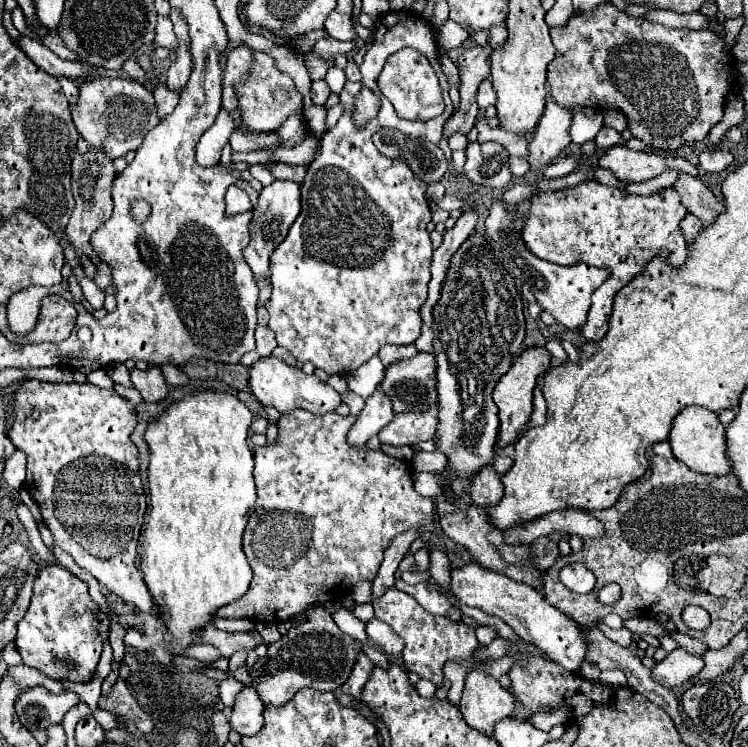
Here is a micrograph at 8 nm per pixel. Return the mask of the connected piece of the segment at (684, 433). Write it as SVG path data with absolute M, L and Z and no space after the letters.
M686 406L678 412L672 422L672 432L668 442L674 448L674 456L690 466L694 472L712 474L712 476L726 476L732 472L732 464L728 458L728 442L726 442L726 428L718 420L718 416L700 406Z

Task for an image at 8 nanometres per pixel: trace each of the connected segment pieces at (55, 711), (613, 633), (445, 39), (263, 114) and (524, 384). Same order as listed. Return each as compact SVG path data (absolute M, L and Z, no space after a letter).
M44 686L26 688L16 700L16 714L28 730L46 730L50 724L60 724L78 700L72 692L52 694Z
M598 622L598 628L602 630L602 634L606 638L610 638L612 642L620 644L620 646L630 646L632 644L632 632L628 628L620 628L620 630L614 630L610 626L606 626L604 622Z
M446 20L444 26L442 26L442 32L440 32L438 42L440 42L440 46L444 50L450 50L450 48L460 46L466 38L468 38L468 32L460 24L456 24L454 20Z
M258 52L258 60L254 60L254 72L258 72L254 80L246 80L246 84L238 84L238 98L242 104L242 114L244 114L246 124L252 130L272 132L274 128L278 128L278 124L282 124L282 120L286 120L286 116L290 116L290 112L294 112L294 108L302 106L302 96L294 88L292 78L282 74L268 54Z
M528 348L518 360L512 364L512 368L498 380L494 388L494 402L498 406L498 418L500 418L500 428L498 428L498 442L496 448L506 448L514 444L520 434L524 432L526 424L530 422L532 416L532 390L536 386L536 378L546 372L550 366L550 352L546 348Z

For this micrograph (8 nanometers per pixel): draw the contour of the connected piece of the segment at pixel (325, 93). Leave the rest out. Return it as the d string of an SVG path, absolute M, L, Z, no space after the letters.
M316 80L316 82L312 82L312 102L314 102L314 104L322 106L322 104L328 100L328 96L330 96L330 88L328 88L326 80Z

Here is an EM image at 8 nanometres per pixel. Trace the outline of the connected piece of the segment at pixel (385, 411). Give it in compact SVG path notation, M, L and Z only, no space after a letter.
M376 390L370 400L366 400L364 410L358 414L354 426L348 432L348 444L352 448L366 448L366 442L376 436L384 426L388 426L394 418L394 410L390 398Z

